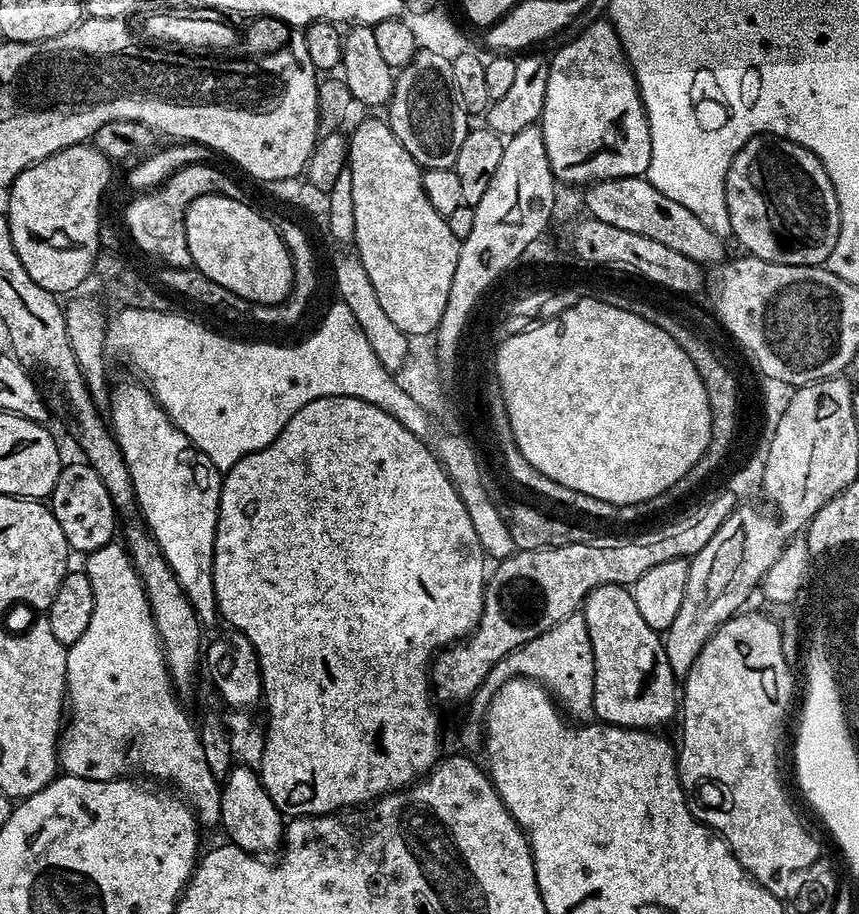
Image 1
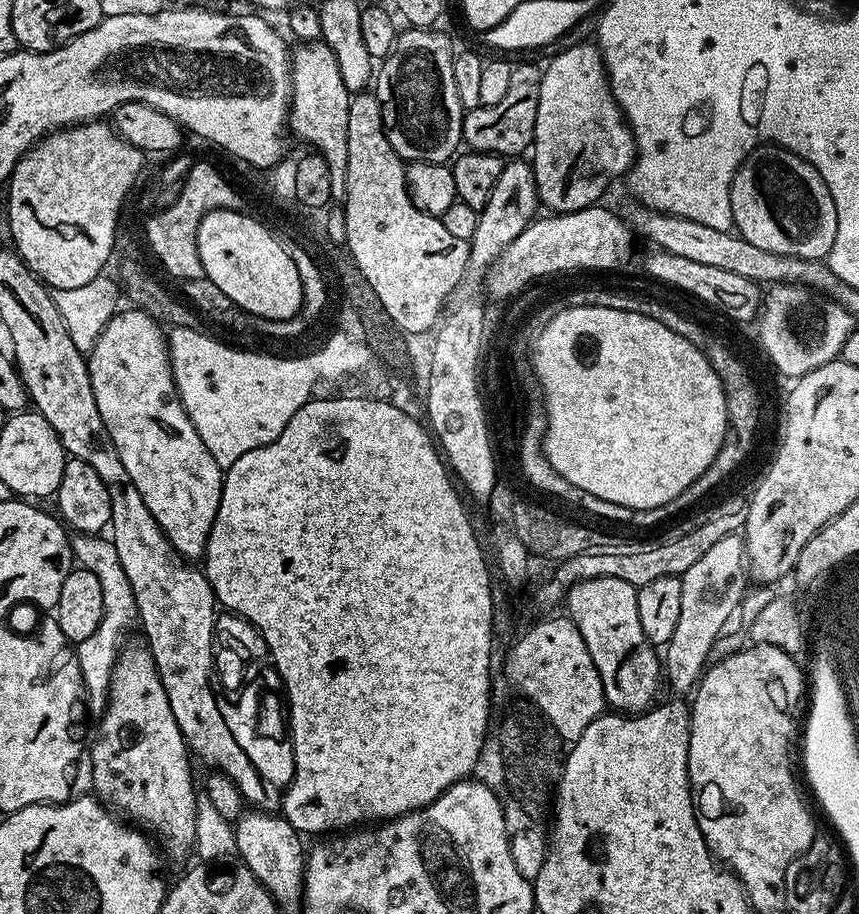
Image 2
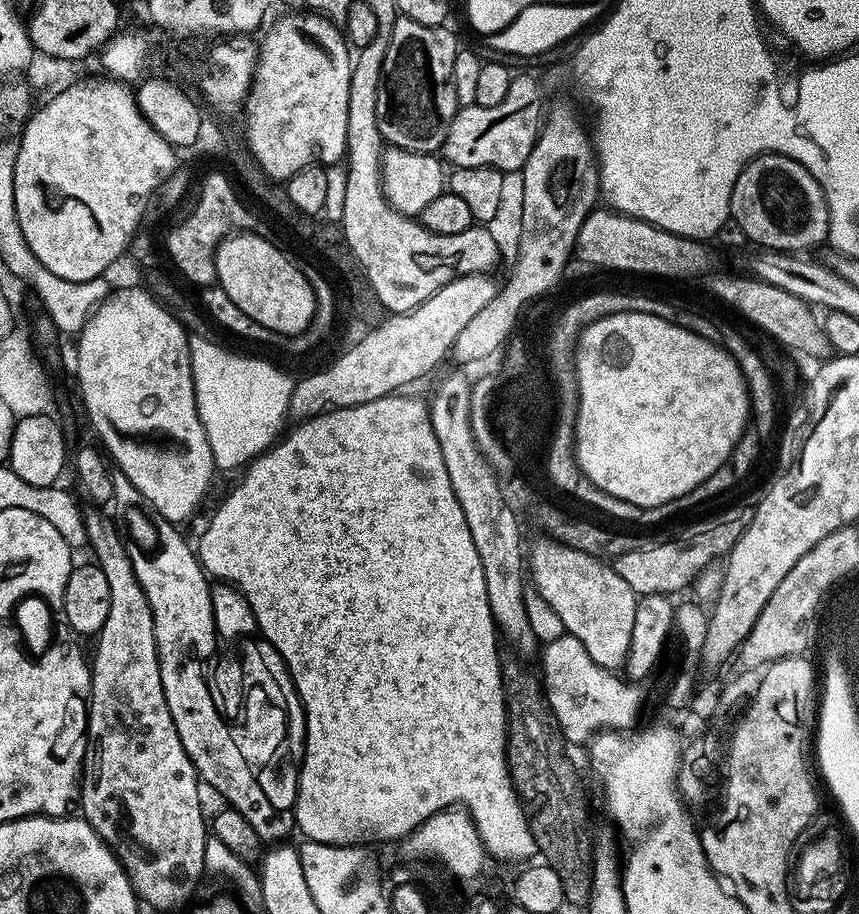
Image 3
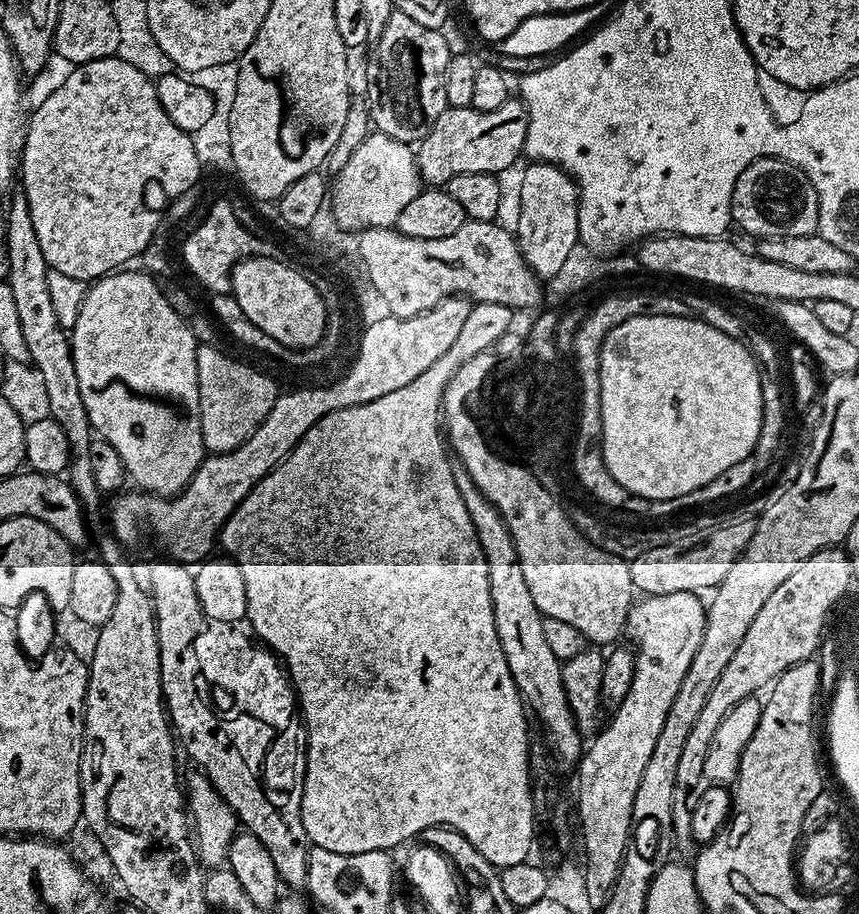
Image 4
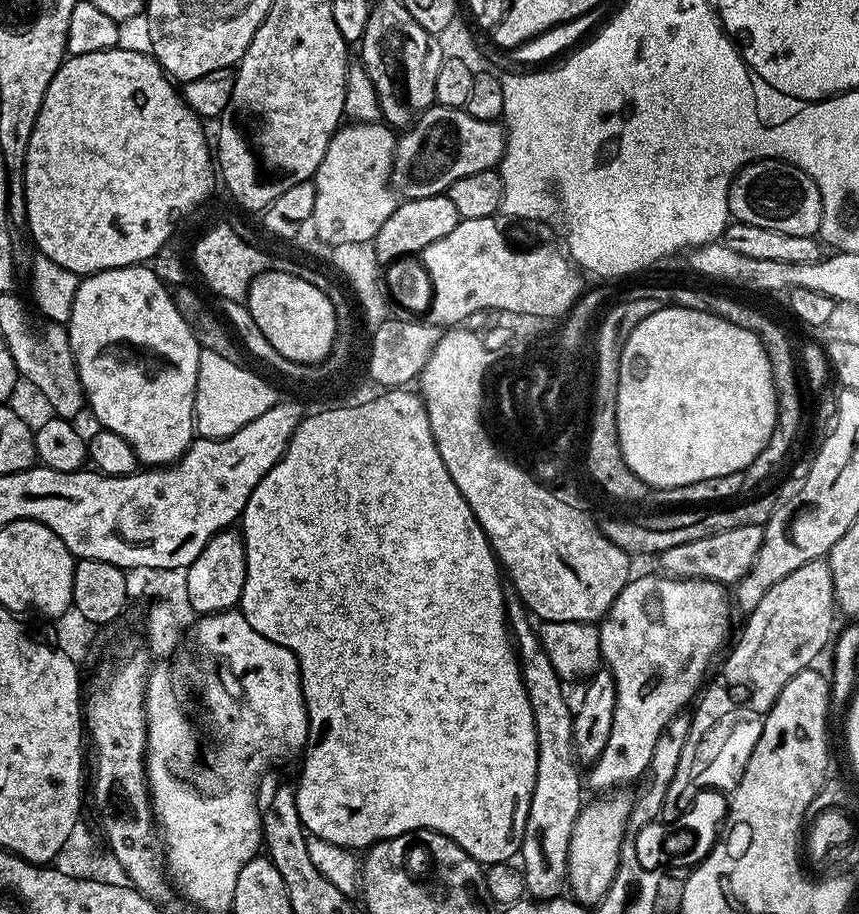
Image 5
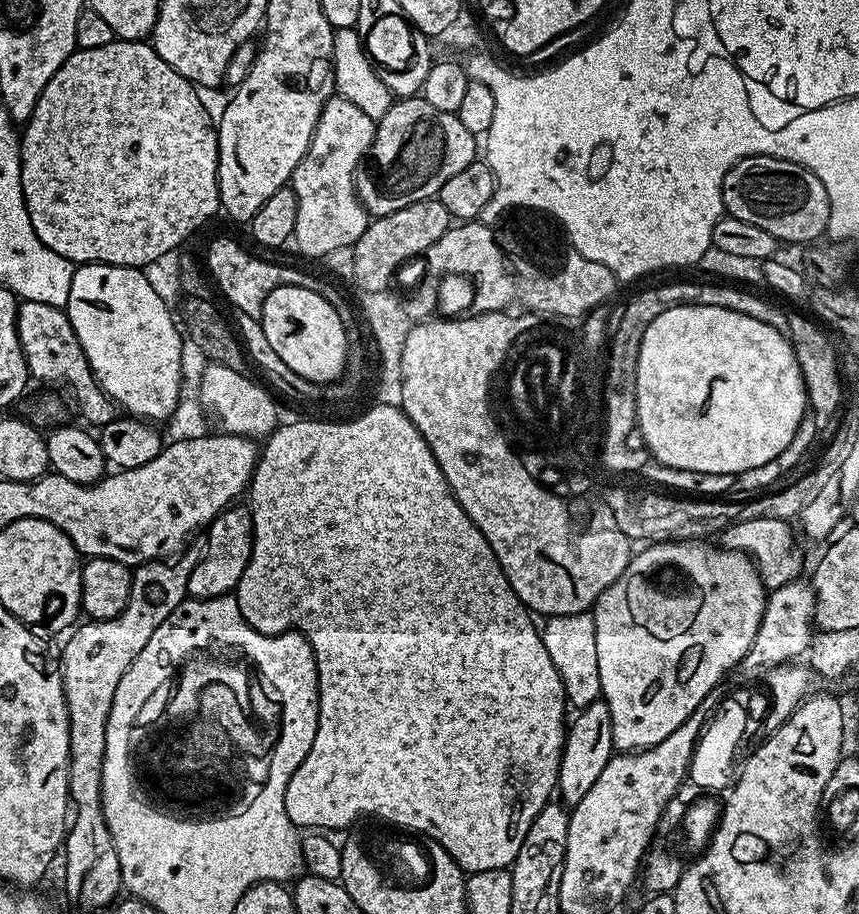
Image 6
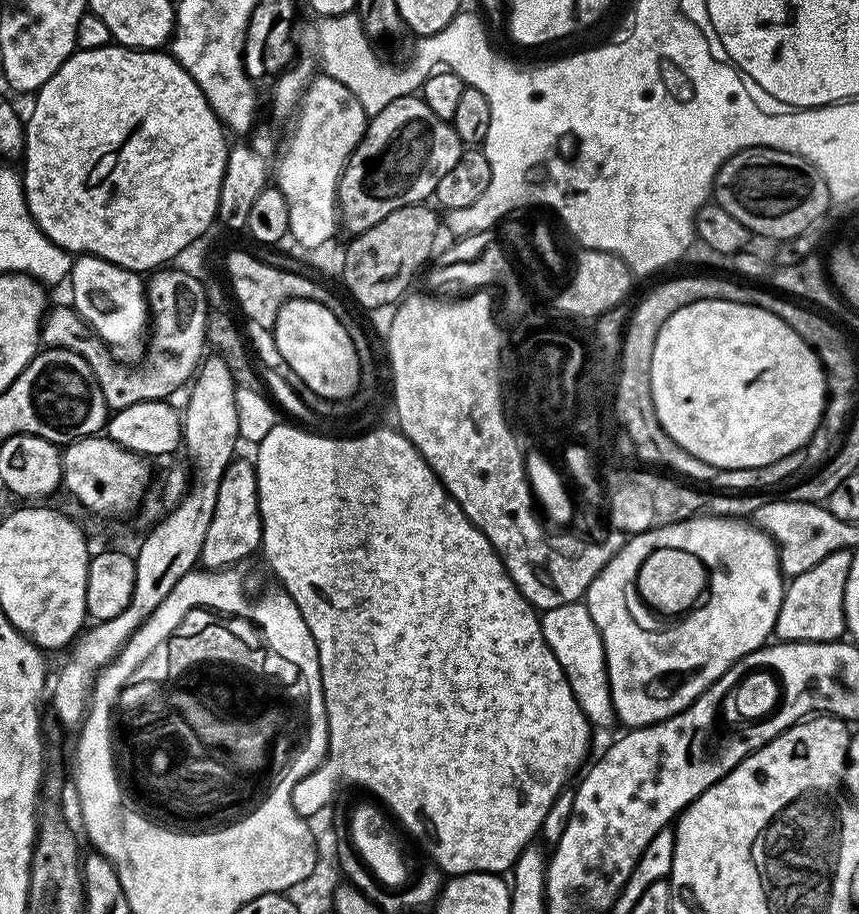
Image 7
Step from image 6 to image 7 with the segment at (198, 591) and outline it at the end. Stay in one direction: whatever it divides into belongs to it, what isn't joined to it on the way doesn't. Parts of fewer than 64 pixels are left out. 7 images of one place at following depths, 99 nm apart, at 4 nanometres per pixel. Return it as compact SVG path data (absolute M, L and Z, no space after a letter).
M233 459L228 469L222 474L222 482L218 486L218 498L214 502L214 518L210 518L210 530L206 530L206 542L202 542L200 551L200 564L205 569L230 568L239 565L239 560L244 560L252 551L260 548L262 530L262 518L258 506L258 482L256 481L256 469L253 461Z

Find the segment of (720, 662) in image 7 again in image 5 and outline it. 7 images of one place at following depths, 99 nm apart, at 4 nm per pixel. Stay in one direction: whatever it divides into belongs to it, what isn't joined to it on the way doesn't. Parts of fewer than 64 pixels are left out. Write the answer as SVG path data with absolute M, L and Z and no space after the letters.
M663 574L655 575L629 579L628 585L620 591L618 598L614 598L610 610L598 624L600 654L607 671L614 674L614 682L618 686L614 726L610 729L606 750L602 750L600 757L586 772L587 787L589 784L590 787L597 788L597 793L600 794L628 786L631 780L639 781L647 773L658 734L662 734L668 723L687 709L684 707L688 703L689 707L697 699L709 675L708 667L711 666L712 659L716 655L719 657L725 647L728 619L734 613L730 592L725 585L715 584L712 580L686 580Z

